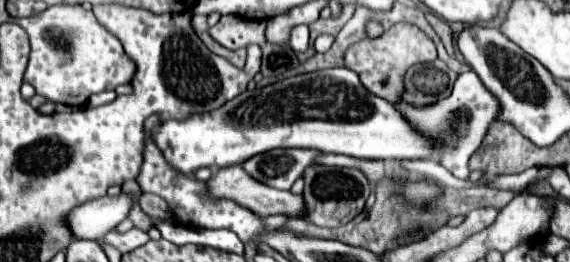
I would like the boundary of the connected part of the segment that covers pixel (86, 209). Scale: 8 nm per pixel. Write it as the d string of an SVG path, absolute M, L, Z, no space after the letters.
M121 193L121 197L99 197L87 201L65 215L65 223L73 237L77 239L99 239L107 231L115 229L129 213L131 197Z

